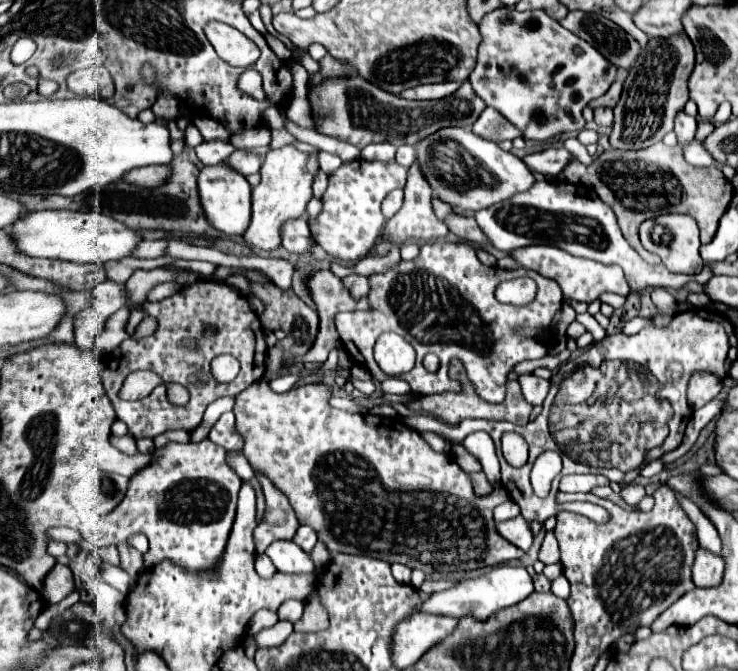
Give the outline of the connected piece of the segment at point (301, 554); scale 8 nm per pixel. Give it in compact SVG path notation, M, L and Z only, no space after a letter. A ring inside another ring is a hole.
M274 541L266 549L266 555L272 559L278 571L282 573L312 573L314 563L302 547L294 541Z

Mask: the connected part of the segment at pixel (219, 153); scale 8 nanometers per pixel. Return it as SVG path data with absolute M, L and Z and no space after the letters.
M214 139L214 141L202 141L194 151L198 155L198 159L204 163L204 165L216 165L220 161L226 161L228 155L234 151L236 147L228 141L220 141L220 139Z

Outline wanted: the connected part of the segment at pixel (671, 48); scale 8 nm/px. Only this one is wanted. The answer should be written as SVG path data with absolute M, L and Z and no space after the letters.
M678 33L672 37L650 37L648 45L642 49L642 53L638 55L638 61L634 63L634 67L630 69L626 81L624 81L624 89L622 89L622 97L618 101L618 105L614 107L614 129L610 133L610 145L614 149L642 149L642 147L650 147L654 143L658 143L668 131L674 129L674 115L684 109L688 97L688 77L692 75L696 63L696 53L694 53L694 45L690 41L690 37L686 33Z

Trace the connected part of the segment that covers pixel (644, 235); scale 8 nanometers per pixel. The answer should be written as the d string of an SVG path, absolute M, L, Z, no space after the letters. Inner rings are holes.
M660 215L656 219L646 219L640 225L640 241L644 249L650 253L656 253L666 269L672 273L700 273L704 263L700 259L700 237L698 237L698 225L690 215Z

